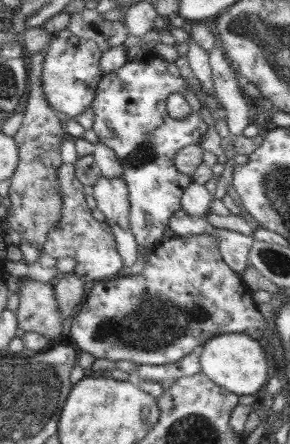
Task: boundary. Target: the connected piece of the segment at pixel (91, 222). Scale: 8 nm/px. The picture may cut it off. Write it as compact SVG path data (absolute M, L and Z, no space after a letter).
M62 163L58 169L58 182L60 182L63 209L60 221L52 231L48 232L43 247L44 254L48 253L56 259L66 256L76 259L74 272L87 286L119 275L123 270L122 256L118 255L116 250L116 240L111 227L91 215L82 191L84 185L75 176L73 164Z

